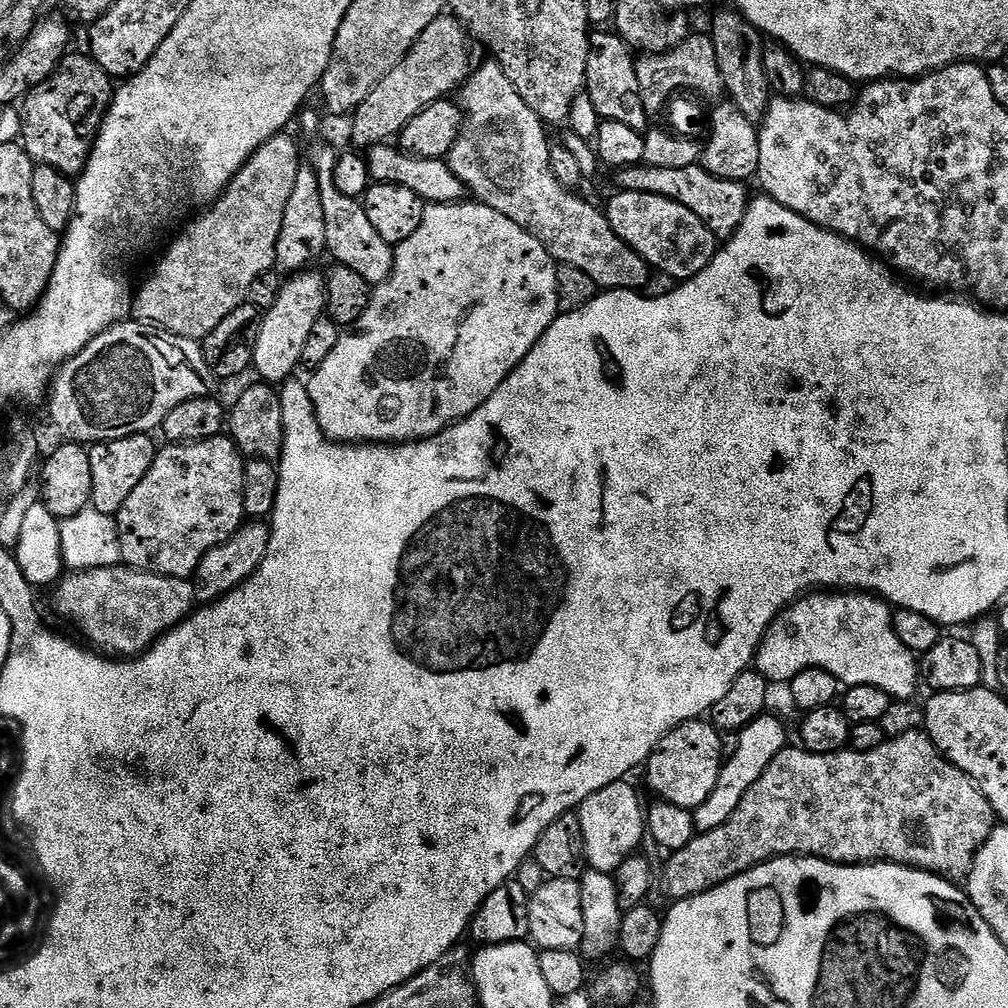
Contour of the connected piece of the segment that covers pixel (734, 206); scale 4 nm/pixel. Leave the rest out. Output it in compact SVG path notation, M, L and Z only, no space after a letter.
M696 162L680 169L647 166L622 168L619 169L618 176L620 176L619 187L623 191L661 196L681 204L686 210L690 210L690 214L696 214L720 242L726 242L734 235L748 209L750 193L748 193L747 183L718 178Z

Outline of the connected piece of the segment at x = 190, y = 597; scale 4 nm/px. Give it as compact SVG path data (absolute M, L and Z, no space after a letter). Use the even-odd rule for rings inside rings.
M127 566L72 572L55 585L54 591L57 610L80 627L87 643L116 658L139 657L194 611L194 588L188 580L137 572Z

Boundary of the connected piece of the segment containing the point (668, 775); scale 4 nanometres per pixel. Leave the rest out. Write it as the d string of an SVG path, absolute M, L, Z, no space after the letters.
M707 719L687 720L679 724L670 734L662 738L660 745L653 750L648 758L646 771L648 771L648 784L657 792L659 799L672 804L676 808L695 810L710 798L710 790L718 782L718 774L722 767L722 755L720 756L721 733Z

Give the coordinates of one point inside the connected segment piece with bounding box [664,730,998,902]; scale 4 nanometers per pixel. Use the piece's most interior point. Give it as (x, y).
(903, 803)

